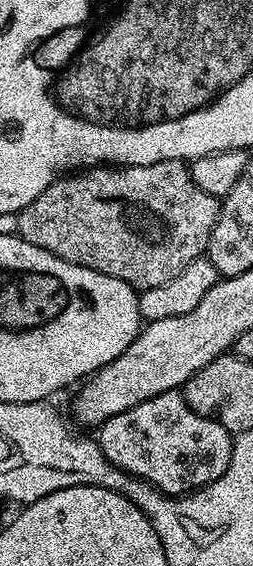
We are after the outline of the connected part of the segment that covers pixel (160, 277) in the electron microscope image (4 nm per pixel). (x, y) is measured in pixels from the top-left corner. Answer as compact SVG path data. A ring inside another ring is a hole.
M172 158L142 166L85 168L62 176L42 194L35 196L35 200L31 200L31 204L17 215L17 234L27 240L27 244L35 244L59 256L59 260L115 276L140 292L167 284L167 280L179 276L191 260L208 251L211 232L220 211L219 199L203 192L203 188L191 180L189 167L182 159Z

